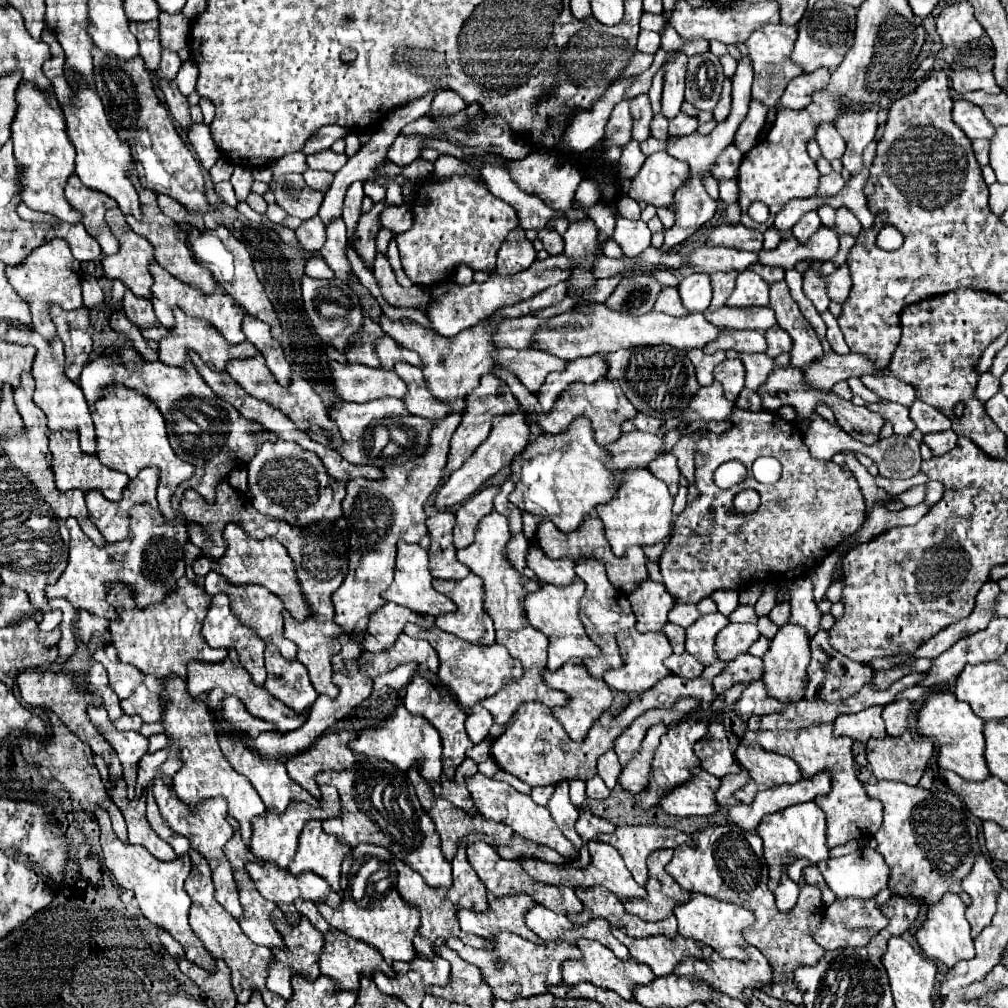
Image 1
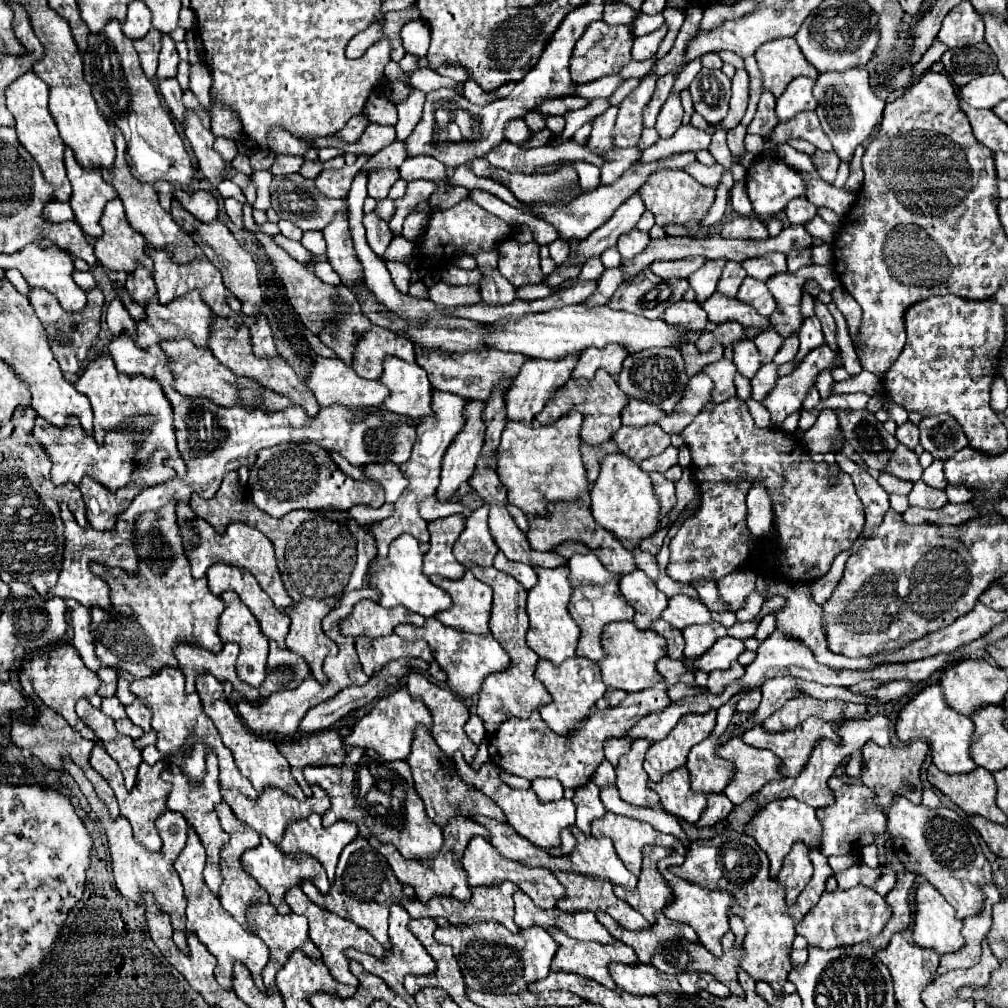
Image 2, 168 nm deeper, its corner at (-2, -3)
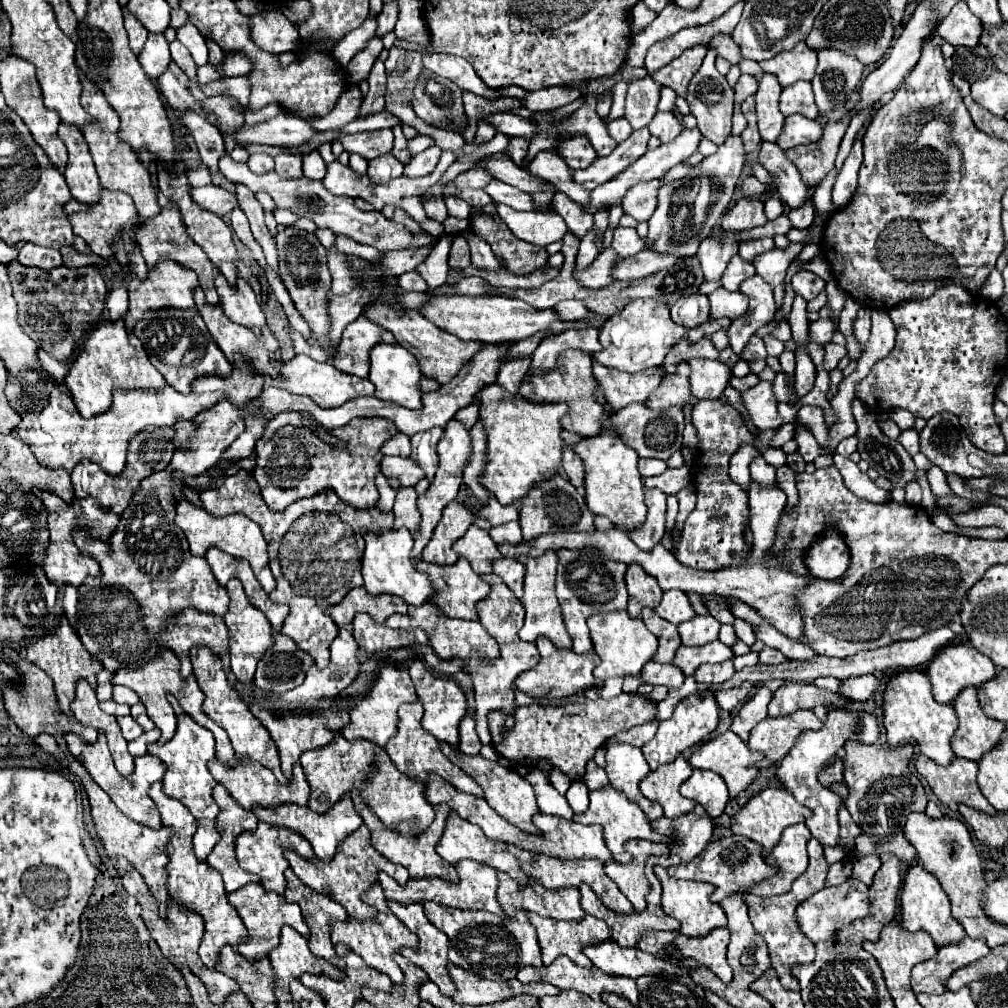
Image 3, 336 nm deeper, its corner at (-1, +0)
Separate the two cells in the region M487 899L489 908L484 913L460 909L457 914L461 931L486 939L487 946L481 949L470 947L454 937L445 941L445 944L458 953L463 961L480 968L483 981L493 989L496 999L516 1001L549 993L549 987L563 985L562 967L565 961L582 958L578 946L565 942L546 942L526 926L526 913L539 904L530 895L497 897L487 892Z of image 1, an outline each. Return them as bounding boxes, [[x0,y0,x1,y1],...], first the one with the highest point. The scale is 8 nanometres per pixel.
[[457,892,546,944],[445,933,582,1001]]

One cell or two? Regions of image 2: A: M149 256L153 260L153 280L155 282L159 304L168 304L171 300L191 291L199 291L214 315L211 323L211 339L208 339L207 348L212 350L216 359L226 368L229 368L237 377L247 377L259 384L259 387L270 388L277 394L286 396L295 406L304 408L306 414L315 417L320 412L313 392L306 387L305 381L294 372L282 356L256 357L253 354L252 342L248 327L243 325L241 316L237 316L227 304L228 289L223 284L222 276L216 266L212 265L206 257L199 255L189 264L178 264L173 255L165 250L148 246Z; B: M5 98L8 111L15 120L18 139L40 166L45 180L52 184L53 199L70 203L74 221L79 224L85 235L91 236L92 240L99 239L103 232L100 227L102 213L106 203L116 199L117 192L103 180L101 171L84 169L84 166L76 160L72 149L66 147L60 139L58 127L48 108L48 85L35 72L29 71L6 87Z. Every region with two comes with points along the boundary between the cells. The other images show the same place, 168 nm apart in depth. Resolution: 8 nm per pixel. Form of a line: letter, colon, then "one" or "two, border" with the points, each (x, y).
A: two, border (214, 318), (217, 316), (231, 318), (238, 326), (242, 325)
B: two, border (67, 147), (63, 151), (63, 159), (66, 175), (70, 183), (69, 202)

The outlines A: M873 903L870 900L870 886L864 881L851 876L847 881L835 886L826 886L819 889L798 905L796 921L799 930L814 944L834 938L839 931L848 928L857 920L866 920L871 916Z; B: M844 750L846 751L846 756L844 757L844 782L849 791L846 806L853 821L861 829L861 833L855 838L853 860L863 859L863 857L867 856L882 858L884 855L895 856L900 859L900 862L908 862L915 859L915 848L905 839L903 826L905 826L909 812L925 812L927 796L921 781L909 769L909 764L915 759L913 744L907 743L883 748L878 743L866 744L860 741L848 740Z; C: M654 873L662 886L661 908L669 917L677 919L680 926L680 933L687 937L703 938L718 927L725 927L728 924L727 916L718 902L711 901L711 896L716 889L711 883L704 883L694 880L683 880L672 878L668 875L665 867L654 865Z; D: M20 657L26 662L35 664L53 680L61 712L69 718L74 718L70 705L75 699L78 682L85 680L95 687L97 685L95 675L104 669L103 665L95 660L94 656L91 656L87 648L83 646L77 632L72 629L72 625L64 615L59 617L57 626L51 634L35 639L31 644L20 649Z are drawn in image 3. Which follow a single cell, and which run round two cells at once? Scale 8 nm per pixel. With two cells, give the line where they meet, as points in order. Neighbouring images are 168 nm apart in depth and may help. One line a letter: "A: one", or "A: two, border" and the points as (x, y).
A: one
B: one
C: one
D: one

